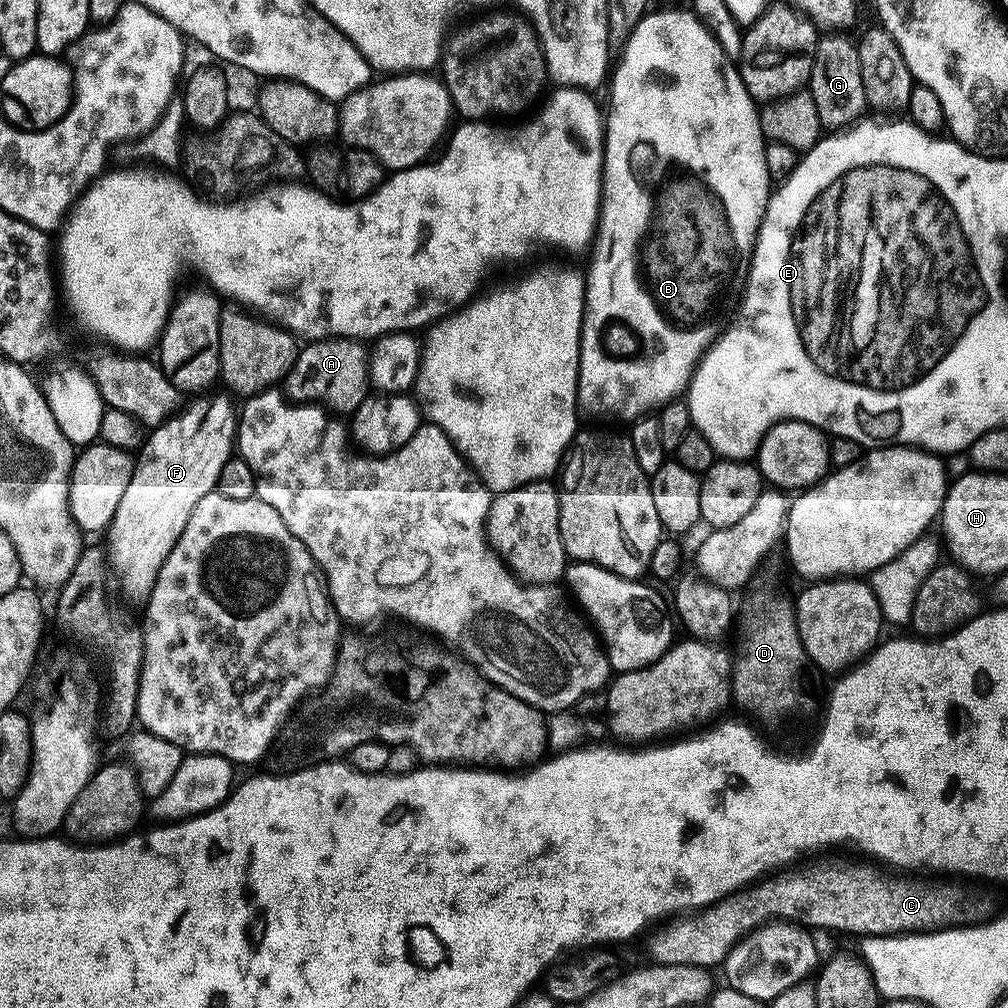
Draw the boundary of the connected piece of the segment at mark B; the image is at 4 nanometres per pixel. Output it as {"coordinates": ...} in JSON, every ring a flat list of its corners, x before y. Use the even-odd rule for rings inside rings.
{"coordinates":[[649,11,638,22,638,26,634,30,634,34,630,34,628,44,619,53,620,65,615,65,614,71,610,76,610,84,612,80,612,105,609,106,608,112,606,108,606,131,604,134,604,171,602,173,602,195,600,198,600,214,596,217,596,234,590,245,590,253,592,252,592,265,586,271,586,287,584,289,584,321,580,327,580,365,578,366,578,382,576,383,576,403,581,413,589,412,592,416,609,416,612,420,628,420,627,422,635,422,653,408,659,409,668,403,669,400,677,399,687,389,694,369,697,367,698,361,704,354,720,339,722,335,722,327,720,328,720,316,724,316,727,312,732,312,740,304,740,295,744,292,744,283,748,280,748,272,754,268,754,253,756,250,757,237,760,234,760,226,764,223,764,211,768,209,768,198,774,188,774,181,766,170,766,154,764,153,765,139,764,131,760,125,760,114,758,111,757,101,753,100,752,95,746,90,746,86,740,77,739,67,726,55,722,50,722,46,718,46,718,42,706,30,703,23,692,15,691,11,684,12,655,12],[628,332,632,336,636,336,636,340,640,343,640,349,637,350,636,356,624,356,628,352]]}

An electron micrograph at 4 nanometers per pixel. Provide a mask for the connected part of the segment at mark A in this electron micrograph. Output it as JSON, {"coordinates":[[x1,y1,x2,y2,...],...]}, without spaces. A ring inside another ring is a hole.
{"coordinates":[[329,338,305,343,297,351,294,366,282,381,284,396,297,404,323,406,332,414,356,412,370,392,368,356,364,348,365,345,355,338]]}

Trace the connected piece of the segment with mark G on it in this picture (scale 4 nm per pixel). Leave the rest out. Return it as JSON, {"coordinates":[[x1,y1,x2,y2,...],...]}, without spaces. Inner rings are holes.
{"coordinates":[[828,34,825,36,828,37,825,40,823,37,816,45,816,61,812,67,812,77,808,79,806,88,807,91,812,93,814,106,818,106,818,118,820,119,821,129,844,130,857,123,863,117,860,115,866,112,868,108,866,94,862,90,862,70,858,66,858,50,853,41,850,42,842,37,845,35]]}

